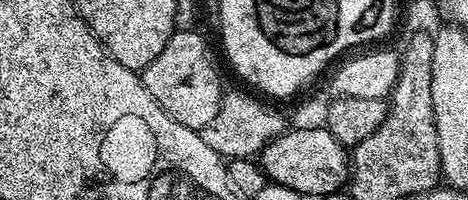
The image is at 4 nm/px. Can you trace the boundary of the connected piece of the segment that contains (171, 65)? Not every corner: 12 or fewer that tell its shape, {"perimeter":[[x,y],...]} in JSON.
{"perimeter":[[196,29],[173,31],[142,72],[165,113],[200,131],[226,94]]}

